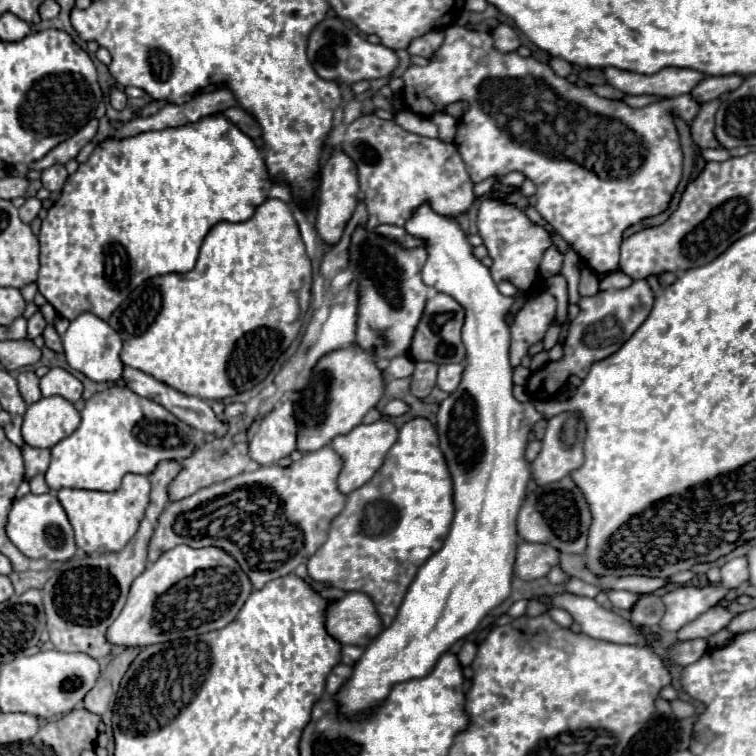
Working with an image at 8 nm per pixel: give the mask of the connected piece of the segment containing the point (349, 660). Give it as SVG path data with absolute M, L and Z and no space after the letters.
M343 646L343 660L341 662L347 666L353 666L361 658L361 654L363 654L361 646Z

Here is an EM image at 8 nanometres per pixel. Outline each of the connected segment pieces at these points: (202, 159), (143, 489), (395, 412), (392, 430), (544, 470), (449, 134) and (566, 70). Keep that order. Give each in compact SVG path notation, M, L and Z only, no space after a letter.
M221 112L217 114L209 114L203 116L201 120L193 122L193 124L183 124L177 128L163 128L163 130L149 130L149 132L141 132L135 136L127 136L127 138L105 138L103 142L97 144L97 148L93 150L93 154L87 158L87 162L79 164L79 170L75 174L71 174L61 190L61 198L49 208L43 224L41 224L41 232L39 232L39 244L41 244L41 258L39 258L39 280L41 280L41 294L47 298L49 304L53 304L53 308L59 312L59 316L65 316L67 320L75 320L81 312L93 312L95 316L99 316L101 320L109 320L109 316L113 314L113 310L127 298L127 294L137 288L141 282L145 282L147 278L153 276L161 276L161 274L169 274L169 272L189 272L199 256L199 248L201 242L205 238L205 234L217 224L217 222L245 222L253 216L255 208L261 206L267 200L269 188L273 186L273 180L267 172L265 160L259 154L259 150L255 148L253 140L243 134L229 118L225 118Z
M125 474L121 488L113 492L97 492L97 490L75 490L75 488L61 488L57 498L65 508L73 530L75 542L87 554L105 554L105 552L119 552L127 546L127 542L139 530L139 524L145 516L149 504L149 478L143 474Z
M392 400L384 408L384 414L389 416L401 416L409 410L409 406L402 400Z
M377 420L373 424L359 424L349 434L341 434L331 440L331 448L343 458L343 468L339 474L339 490L343 494L353 492L355 488L363 486L365 482L369 482L373 478L373 474L381 468L387 450L397 442L397 434L399 434L399 430L393 422Z
M561 412L549 418L545 438L543 438L543 448L539 456L531 462L535 484L539 486L551 484L577 470L583 464L583 440L585 440L585 422L579 412Z
M437 112L431 116L431 122L439 128L439 138L443 142L453 142L455 130L457 130L457 120L445 112Z
M551 58L549 66L551 66L559 76L569 76L572 71L572 65L569 64L567 60L563 60L563 58Z

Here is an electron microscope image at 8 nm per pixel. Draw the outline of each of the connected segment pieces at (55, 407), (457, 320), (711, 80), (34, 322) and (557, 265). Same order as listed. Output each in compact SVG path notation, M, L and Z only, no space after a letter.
M61 396L41 398L27 406L27 412L23 416L23 440L33 448L51 448L65 436L73 434L79 422L81 422L81 416L75 410L75 406L69 404L69 400L61 400Z
M431 294L423 316L417 324L417 330L413 334L411 346L409 346L409 356L415 362L435 362L435 364L451 364L451 362L463 362L465 360L465 346L461 342L461 326L463 326L463 308L445 294Z
M727 74L727 76L707 76L705 80L701 80L701 84L697 84L697 88L693 88L693 98L697 102L709 102L719 98L723 92L731 92L735 88L739 88L743 82L743 76L737 74Z
M41 312L33 314L33 316L29 318L29 338L31 338L31 340L37 338L37 336L45 330L45 326L47 326L47 322L45 322L43 314L41 314Z
M553 244L551 248L545 250L543 254L543 260L541 260L541 276L543 278L549 278L549 276L555 276L561 272L561 266L563 266L563 254L557 250L557 246Z

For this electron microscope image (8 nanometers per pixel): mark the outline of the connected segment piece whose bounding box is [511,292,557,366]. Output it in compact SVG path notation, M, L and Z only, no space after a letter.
M539 294L525 302L511 324L511 364L519 366L527 350L543 340L549 324L555 318L555 298L551 294Z

